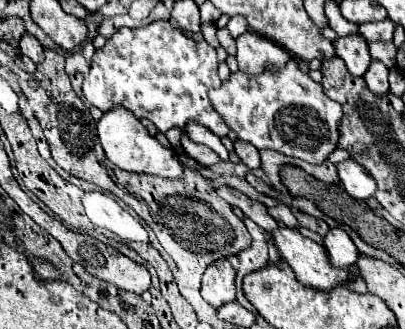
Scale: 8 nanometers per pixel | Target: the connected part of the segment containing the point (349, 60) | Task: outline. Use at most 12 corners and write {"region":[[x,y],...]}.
{"region":[[361,35],[333,41],[349,73],[363,77],[371,63]]}

